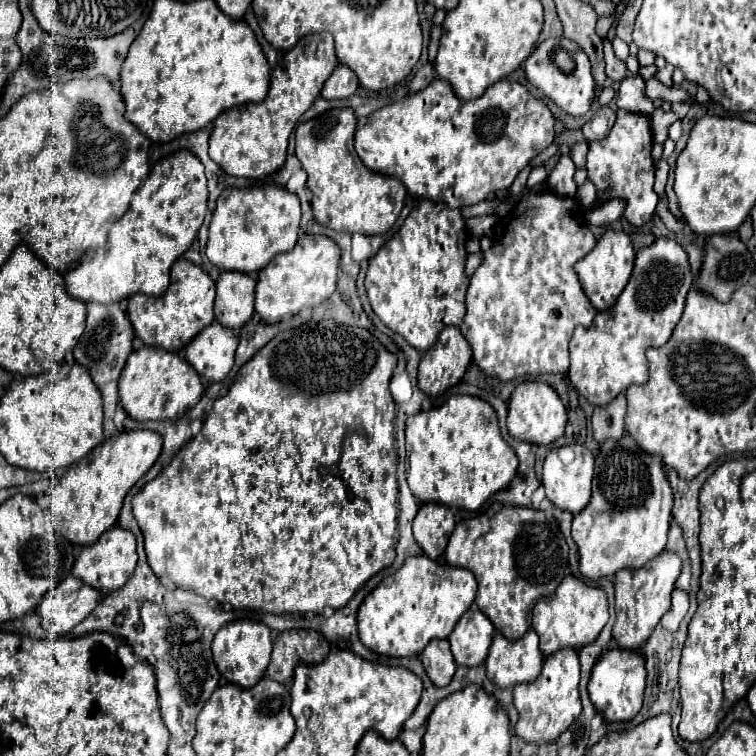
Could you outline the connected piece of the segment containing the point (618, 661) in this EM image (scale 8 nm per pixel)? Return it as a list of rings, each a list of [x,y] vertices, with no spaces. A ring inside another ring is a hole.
[[[609,649],[601,655],[597,665],[591,671],[587,691],[595,705],[595,709],[607,721],[629,721],[633,719],[643,703],[645,691],[645,659],[637,651],[623,651],[623,649]]]

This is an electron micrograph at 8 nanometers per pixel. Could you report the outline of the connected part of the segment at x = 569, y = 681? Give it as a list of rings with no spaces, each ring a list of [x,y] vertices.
[[[559,649],[545,659],[541,675],[531,683],[521,683],[513,689],[515,709],[519,711],[517,735],[531,743],[555,741],[581,715],[579,699],[579,657],[573,649]]]

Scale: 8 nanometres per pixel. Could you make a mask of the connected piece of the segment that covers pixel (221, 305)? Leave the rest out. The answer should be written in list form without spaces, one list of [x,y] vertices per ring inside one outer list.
[[[221,273],[217,279],[215,297],[215,321],[241,329],[253,315],[255,281],[247,273]]]

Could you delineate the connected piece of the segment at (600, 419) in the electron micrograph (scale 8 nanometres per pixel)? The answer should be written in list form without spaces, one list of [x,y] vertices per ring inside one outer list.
[[[621,393],[617,399],[613,399],[609,405],[603,407],[595,407],[593,417],[591,417],[591,425],[593,425],[593,437],[595,441],[603,443],[605,439],[619,439],[625,431],[623,427],[623,417],[625,417],[625,395]]]

